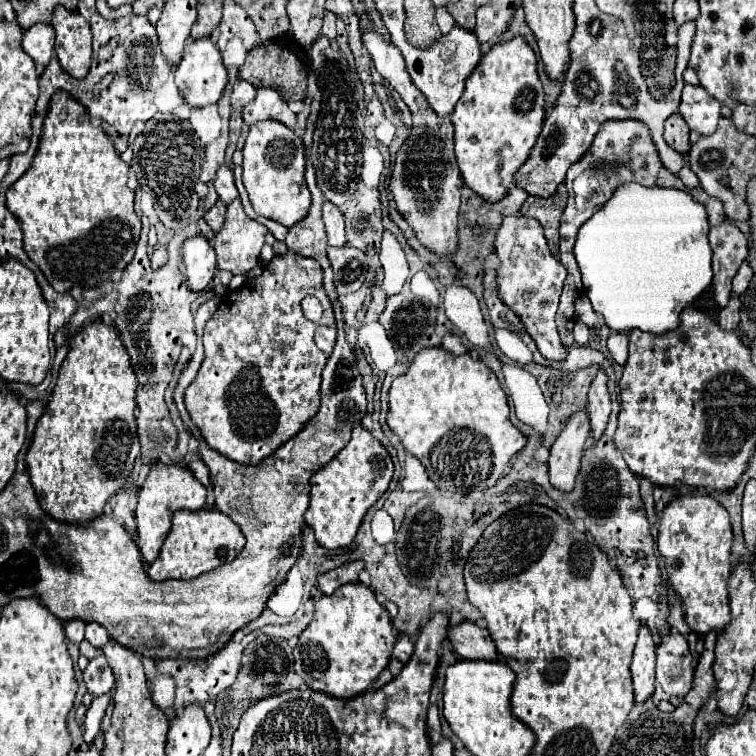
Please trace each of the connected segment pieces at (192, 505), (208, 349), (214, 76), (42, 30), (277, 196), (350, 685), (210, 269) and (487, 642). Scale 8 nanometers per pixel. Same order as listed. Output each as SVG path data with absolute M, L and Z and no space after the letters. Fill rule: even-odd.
M153 464L149 476L139 488L139 502L135 510L135 520L137 520L137 542L141 556L147 564L151 564L161 546L165 536L171 530L171 516L175 510L199 510L205 504L205 486L197 478L193 478L193 472L189 468L183 468L179 464Z
M287 252L285 256L275 256L275 258L263 268L261 276L257 276L257 278L245 282L243 288L239 288L239 290L235 290L235 292L229 292L229 294L223 298L223 302L219 304L217 312L207 320L207 324L205 324L205 336L203 336L205 360L203 360L203 364L201 364L201 370L199 370L197 376L195 376L195 380L193 380L193 382L189 384L189 388L185 390L185 406L187 406L189 414L191 414L191 420L193 420L193 422L197 424L197 428L201 430L201 434L203 434L203 438L205 438L205 442L207 442L209 448L217 450L219 454L223 454L223 456L227 456L227 458L231 458L231 460L235 460L235 462L239 462L239 464L257 464L257 462L265 460L269 454L273 454L273 452L275 452L281 444L285 444L289 438L293 438L293 436L317 414L319 404L321 404L321 400L319 400L321 370L323 370L323 366L325 366L325 362L327 362L327 358L329 358L329 352L331 352L331 350L325 352L325 350L319 350L319 348L317 348L317 344L315 344L315 332L317 332L317 328L327 326L327 328L333 332L331 342L329 342L329 348L331 348L331 344L335 342L335 318L333 318L333 308L331 308L331 302L329 302L329 298L327 298L327 294L325 294L325 290L323 290L321 278L323 278L323 270L321 270L319 262L313 260L313 258L305 258L305 256L295 254L295 252ZM309 294L317 296L319 302L323 304L323 318L317 320L317 322L307 320L307 318L303 316L303 312L301 312L301 300L303 300L305 296L309 296Z
M197 38L197 40L189 40L185 44L183 58L181 58L177 72L175 72L175 82L177 82L177 88L185 94L187 104L191 108L215 104L221 98L223 88L227 84L227 70L223 66L221 52L219 52L217 44L211 42L211 38Z
M35 24L23 34L23 50L33 58L33 62L45 68L53 56L55 30L51 24Z
M273 120L253 124L243 146L243 158L243 184L257 214L287 228L305 218L311 206L311 194L305 184L305 146L293 130Z
M361 582L343 584L341 588L335 590L335 594L323 596L315 604L315 618L305 628L305 632L299 636L299 644L293 650L295 672L305 680L305 684L311 690L319 690L319 692L325 692L333 698L343 698L343 700L355 698L357 694L365 694L369 690L371 682L377 680L377 676L387 668L395 640L397 640L397 636L393 632L391 616L377 602L375 592L371 592Z
M193 236L183 244L183 262L187 268L187 282L193 292L201 292L209 286L217 272L215 250L205 236Z
M459 622L449 628L447 638L453 644L453 650L461 658L475 658L475 660L497 660L495 644L487 632L487 628L475 622Z

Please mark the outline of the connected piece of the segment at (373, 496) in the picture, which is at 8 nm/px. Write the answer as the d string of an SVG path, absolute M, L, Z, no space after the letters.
M361 424L353 426L351 442L311 476L311 504L305 512L305 522L313 528L317 542L327 550L349 546L361 526L365 512L389 488L391 476L393 462L385 446Z

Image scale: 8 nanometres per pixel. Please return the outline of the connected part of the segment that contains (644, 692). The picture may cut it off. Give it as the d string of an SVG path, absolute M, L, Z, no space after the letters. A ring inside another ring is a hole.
M641 626L639 640L635 644L635 654L631 662L631 674L633 674L633 686L635 686L635 702L643 704L653 696L655 690L655 650L649 628Z

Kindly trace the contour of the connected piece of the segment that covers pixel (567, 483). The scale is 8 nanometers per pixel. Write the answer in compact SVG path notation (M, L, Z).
M585 410L573 414L555 440L549 456L549 482L561 492L573 490L575 476L581 468L581 454L589 436L589 416Z

